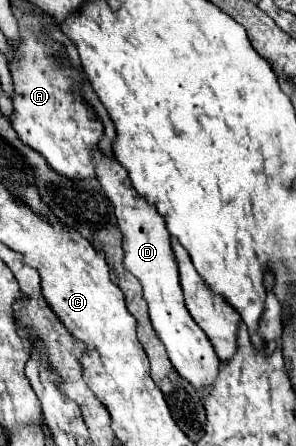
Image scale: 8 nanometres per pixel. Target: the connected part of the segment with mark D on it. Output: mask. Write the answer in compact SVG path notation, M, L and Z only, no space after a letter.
M97 152L95 166L97 166L97 180L101 182L109 200L113 202L117 224L123 234L123 250L125 250L123 266L133 276L137 276L137 280L143 286L143 298L147 300L149 306L153 330L165 344L169 360L179 372L179 376L185 378L203 396L207 392L207 386L211 386L219 374L219 358L207 334L203 334L203 330L195 324L189 310L185 308L183 290L179 284L177 260L171 250L171 234L165 226L165 220L157 214L153 206L145 202L145 198L137 194L137 190L131 186L125 168L119 166L117 160Z

